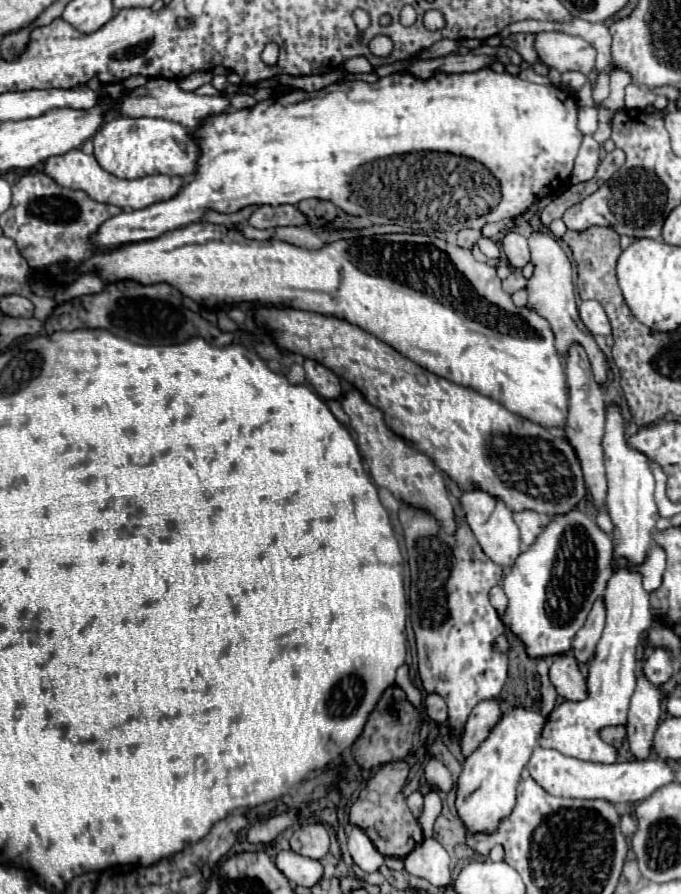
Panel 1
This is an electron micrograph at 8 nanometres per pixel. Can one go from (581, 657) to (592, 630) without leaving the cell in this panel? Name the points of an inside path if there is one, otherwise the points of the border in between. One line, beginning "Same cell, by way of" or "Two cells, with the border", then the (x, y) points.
Same cell, by way of (585, 654)

